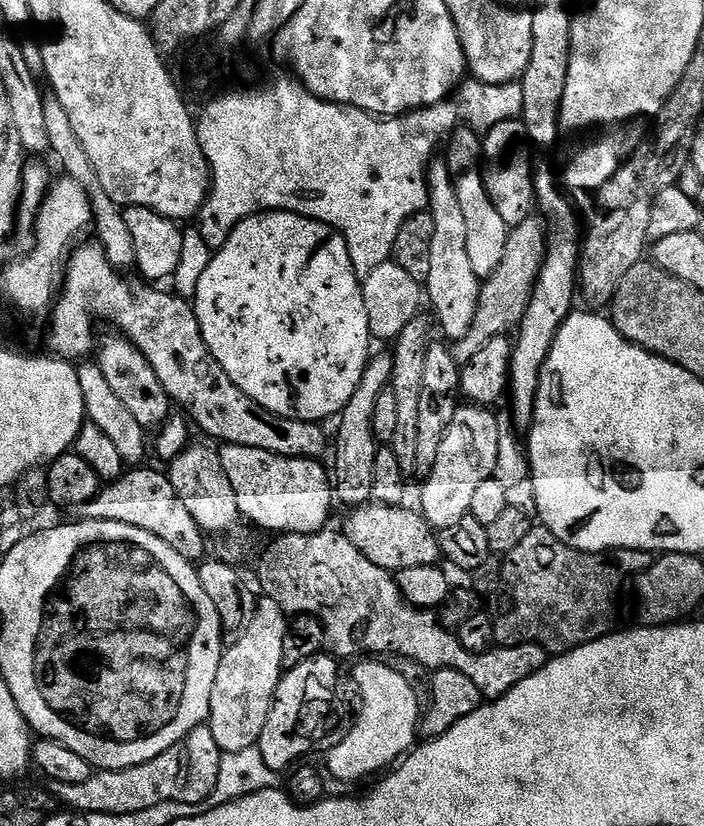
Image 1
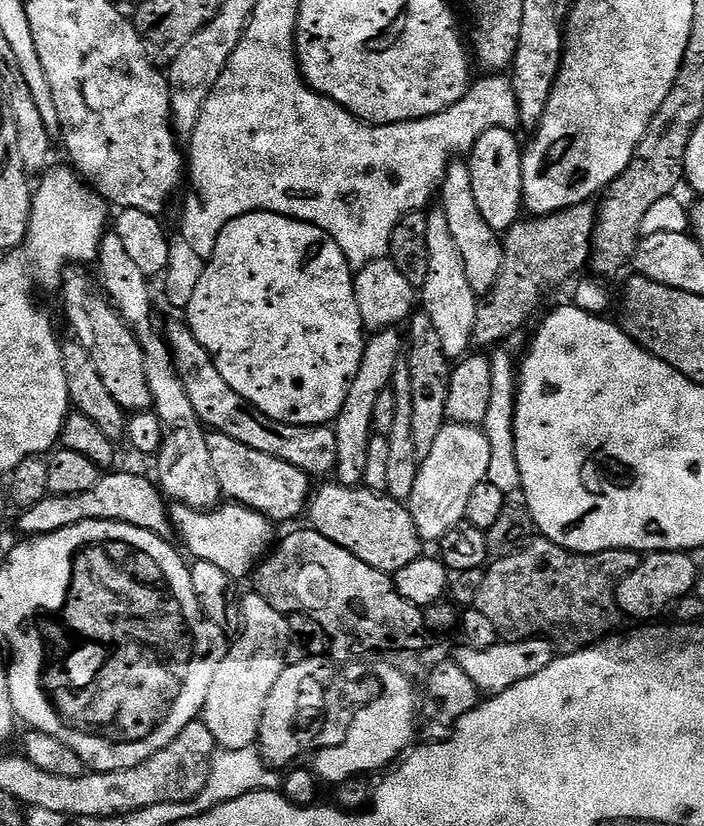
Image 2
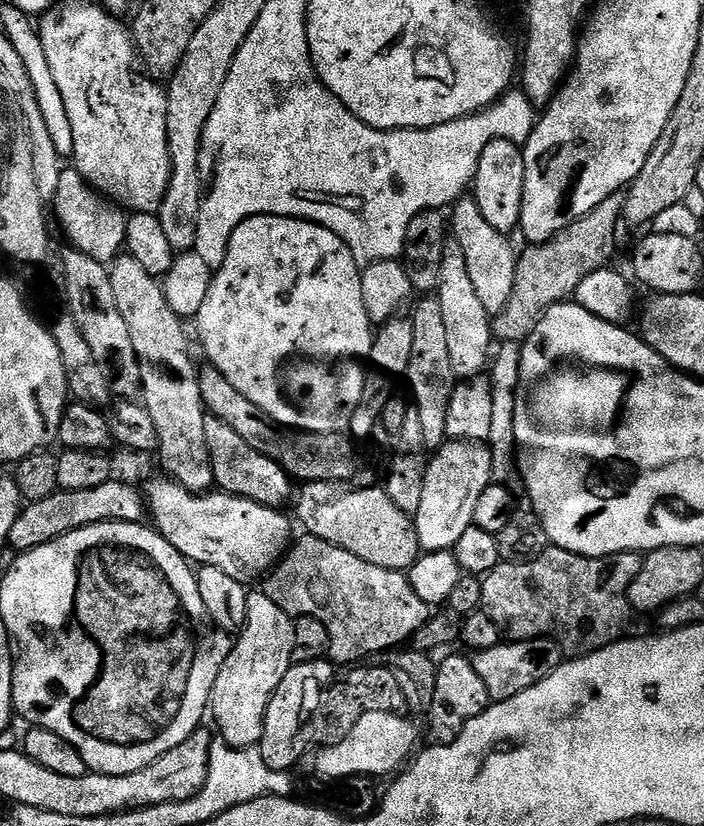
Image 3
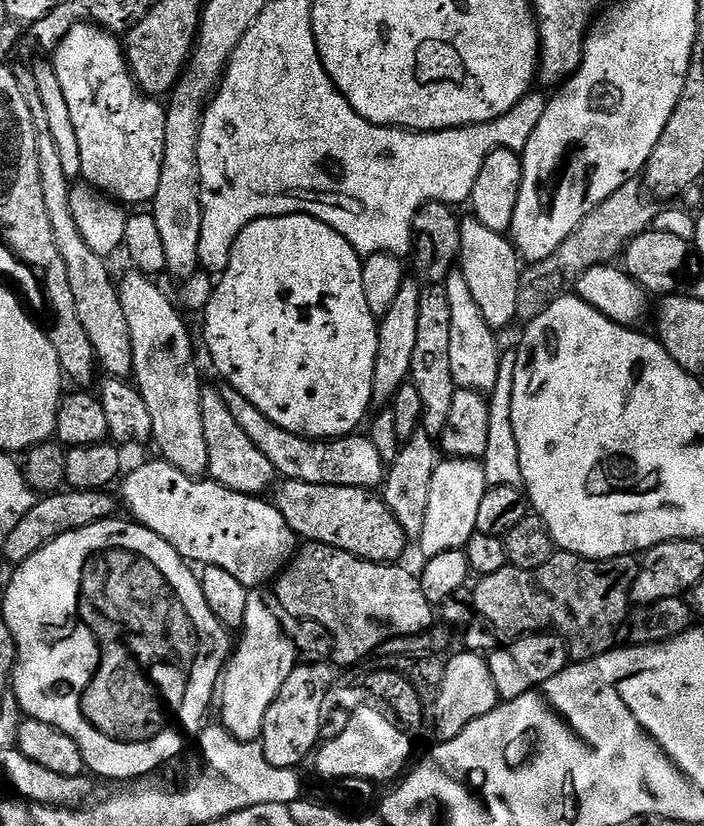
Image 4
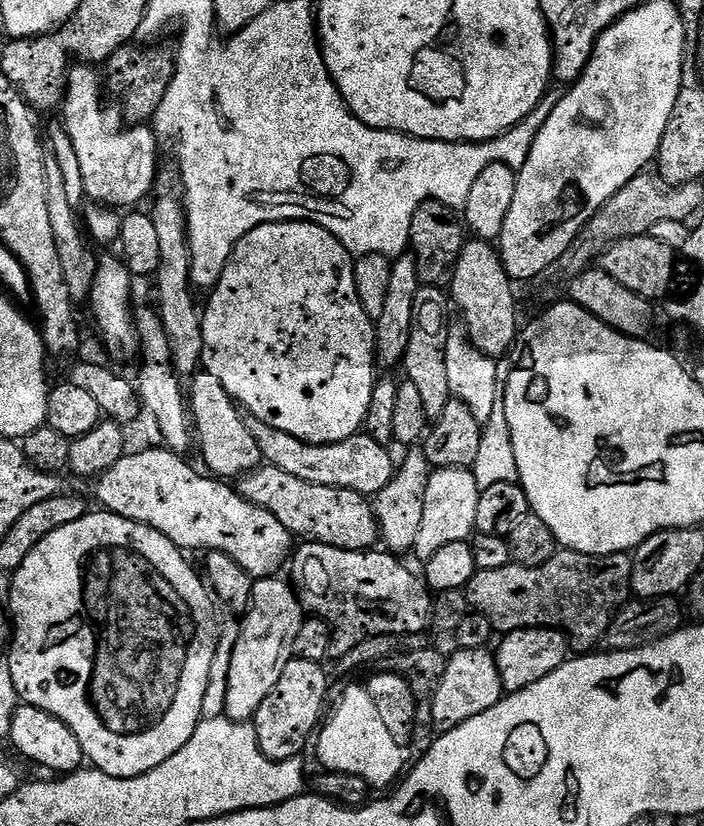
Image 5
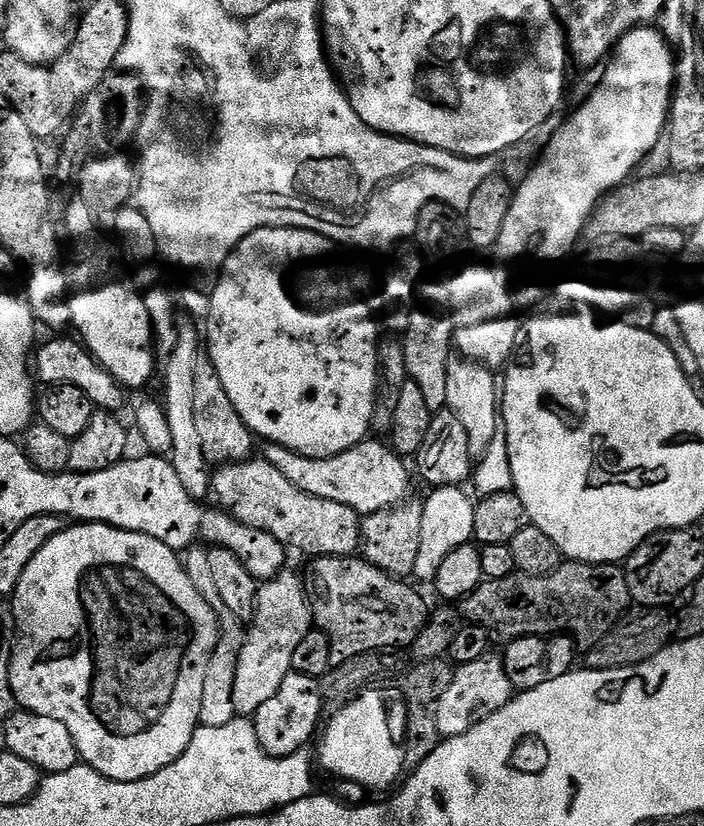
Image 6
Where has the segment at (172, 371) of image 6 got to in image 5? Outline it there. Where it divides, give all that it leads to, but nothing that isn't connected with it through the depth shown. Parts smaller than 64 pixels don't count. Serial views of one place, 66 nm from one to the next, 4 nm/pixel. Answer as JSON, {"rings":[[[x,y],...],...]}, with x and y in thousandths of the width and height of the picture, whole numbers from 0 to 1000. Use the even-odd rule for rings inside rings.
{"rings":[[[233,232],[222,242],[222,253],[213,257],[219,275],[224,278],[224,299],[230,303],[230,312],[224,327],[219,331],[222,339],[222,358],[227,362],[224,377],[233,386],[233,397],[244,414],[244,436],[250,441],[250,448],[257,456],[270,458],[286,444],[284,430],[291,430],[290,401],[287,400],[287,378],[278,374],[278,363],[273,360],[276,345],[273,341],[273,309],[267,297],[267,259],[261,255],[261,245],[254,236],[244,232]]]}

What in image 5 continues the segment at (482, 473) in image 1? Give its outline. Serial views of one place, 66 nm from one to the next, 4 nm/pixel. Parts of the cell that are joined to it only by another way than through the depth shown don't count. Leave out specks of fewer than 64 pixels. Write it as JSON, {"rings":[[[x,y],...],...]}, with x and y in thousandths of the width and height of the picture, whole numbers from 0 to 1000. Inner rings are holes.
{"rings":[[[621,567],[615,570],[611,588],[605,588],[605,617],[599,622],[599,642],[594,642],[594,656],[588,665],[588,673],[597,680],[607,680],[616,671],[622,671],[622,666],[628,666],[628,661],[665,654],[676,644],[682,598],[683,593],[670,569]]]}

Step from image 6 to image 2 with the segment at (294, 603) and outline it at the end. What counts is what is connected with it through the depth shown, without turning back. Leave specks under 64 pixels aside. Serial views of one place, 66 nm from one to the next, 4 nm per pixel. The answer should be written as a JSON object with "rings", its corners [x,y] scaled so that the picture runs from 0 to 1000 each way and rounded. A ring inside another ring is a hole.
{"rings":[[[362,714],[354,715],[352,723],[345,723],[344,741],[349,747],[347,766],[337,775],[328,776],[321,797],[315,797],[315,806],[310,806],[308,814],[304,815],[304,826],[298,831],[298,840],[293,840],[293,855],[287,863],[290,877],[298,879],[298,889],[304,889],[314,907],[344,908],[359,904],[368,897],[378,845],[384,845],[384,835],[389,835],[389,826],[395,826],[409,798],[409,746],[384,734],[378,724]]]}

